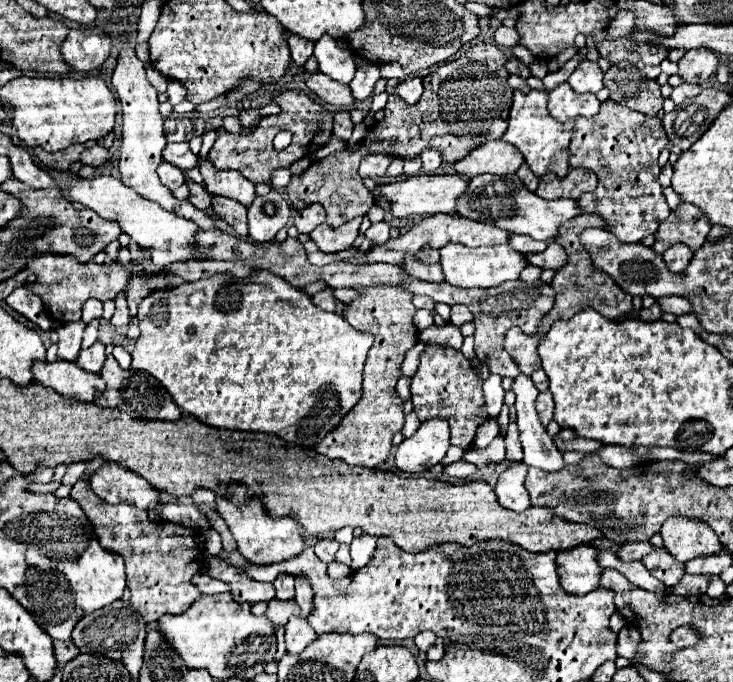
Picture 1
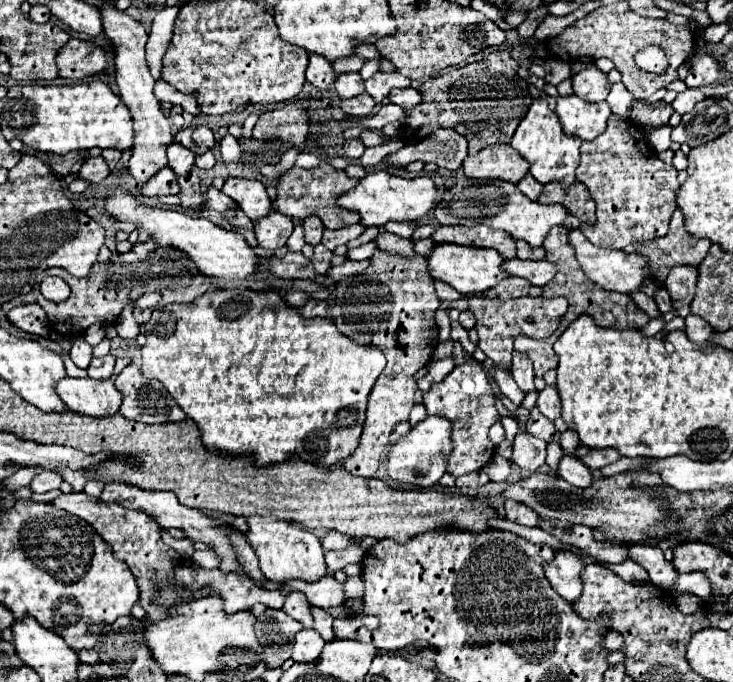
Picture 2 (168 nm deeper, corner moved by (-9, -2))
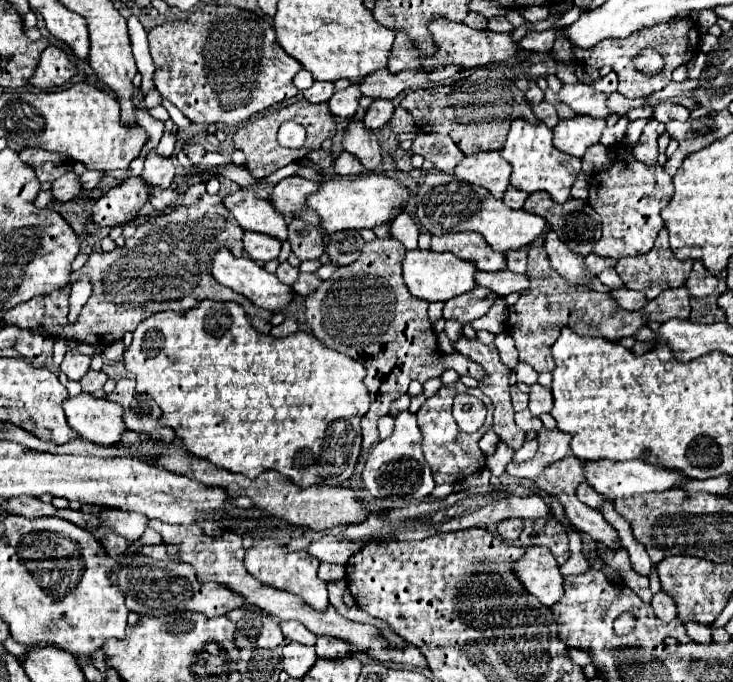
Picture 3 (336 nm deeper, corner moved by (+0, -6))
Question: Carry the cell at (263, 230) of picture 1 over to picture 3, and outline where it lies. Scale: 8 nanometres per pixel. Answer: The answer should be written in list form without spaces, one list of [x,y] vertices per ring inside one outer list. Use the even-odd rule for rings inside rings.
[[[245,232],[243,246],[245,246],[247,256],[261,264],[277,258],[279,250],[281,250],[281,242],[277,238],[271,238],[271,236],[265,236],[259,232]]]

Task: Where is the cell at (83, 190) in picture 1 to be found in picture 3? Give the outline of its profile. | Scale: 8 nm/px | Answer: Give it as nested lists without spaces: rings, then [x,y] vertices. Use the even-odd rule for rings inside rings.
[[[221,248],[215,254],[215,260],[213,260],[213,278],[219,284],[223,284],[223,286],[227,286],[227,288],[243,294],[249,302],[253,302],[255,306],[259,306],[263,310],[283,310],[293,300],[293,296],[295,296],[295,292],[291,290],[291,286],[283,284],[275,274],[267,272],[263,266],[255,264],[249,258],[235,258],[225,248]]]

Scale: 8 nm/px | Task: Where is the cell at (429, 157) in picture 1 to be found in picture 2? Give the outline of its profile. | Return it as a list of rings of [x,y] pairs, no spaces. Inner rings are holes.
[[[436,130],[432,136],[420,140],[418,144],[406,144],[398,152],[390,152],[384,156],[386,166],[404,168],[410,162],[434,162],[438,168],[458,170],[468,156],[466,152],[466,138],[454,130]]]

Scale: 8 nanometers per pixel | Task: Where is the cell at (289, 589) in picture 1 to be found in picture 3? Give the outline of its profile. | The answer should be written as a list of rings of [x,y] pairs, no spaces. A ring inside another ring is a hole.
[[[289,620],[281,622],[281,630],[289,640],[305,644],[305,646],[313,646],[317,640],[317,636],[313,632],[309,632],[305,626],[301,626],[301,622],[289,622]]]

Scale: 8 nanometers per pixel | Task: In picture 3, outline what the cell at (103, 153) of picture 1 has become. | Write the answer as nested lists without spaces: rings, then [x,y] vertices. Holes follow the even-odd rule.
[[[67,172],[63,174],[61,178],[57,178],[53,184],[51,184],[51,192],[53,192],[53,200],[57,204],[65,204],[69,200],[73,200],[81,190],[81,184],[77,180],[77,174],[73,172]]]

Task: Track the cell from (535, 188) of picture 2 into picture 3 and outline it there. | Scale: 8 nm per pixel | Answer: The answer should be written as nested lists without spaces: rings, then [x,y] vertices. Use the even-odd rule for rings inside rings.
[[[509,186],[507,192],[505,192],[505,196],[503,196],[503,202],[505,202],[509,208],[513,208],[513,210],[523,208],[523,202],[525,202],[525,200],[527,200],[527,194],[521,192],[521,190],[515,190],[513,186]]]

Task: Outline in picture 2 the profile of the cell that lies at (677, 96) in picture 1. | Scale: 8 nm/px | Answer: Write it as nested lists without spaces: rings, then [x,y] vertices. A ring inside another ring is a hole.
[[[688,88],[686,92],[682,92],[682,94],[676,96],[676,100],[672,102],[672,108],[674,108],[678,114],[686,114],[686,112],[690,112],[690,110],[694,108],[694,104],[700,102],[700,100],[704,100],[704,94],[702,94],[698,88]]]

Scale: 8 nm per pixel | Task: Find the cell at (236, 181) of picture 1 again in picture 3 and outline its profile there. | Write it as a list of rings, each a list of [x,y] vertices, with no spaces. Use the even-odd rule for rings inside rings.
[[[237,190],[223,200],[243,230],[273,236],[281,242],[287,240],[287,222],[275,212],[271,202],[261,200],[253,190]]]

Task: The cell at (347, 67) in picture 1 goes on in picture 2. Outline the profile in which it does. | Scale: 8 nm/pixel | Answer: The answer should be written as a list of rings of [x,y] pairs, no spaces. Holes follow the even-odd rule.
[[[358,72],[338,74],[334,86],[336,86],[336,92],[340,98],[352,98],[352,96],[358,96],[364,92],[364,80]]]

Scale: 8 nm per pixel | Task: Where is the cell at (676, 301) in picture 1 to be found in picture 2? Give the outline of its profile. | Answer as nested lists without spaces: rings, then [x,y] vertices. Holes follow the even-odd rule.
[[[664,286],[656,292],[654,300],[656,300],[656,306],[660,308],[662,314],[666,314],[666,312],[674,312],[674,302],[672,302],[672,298],[670,298],[670,294],[668,294],[668,290],[666,290]]]

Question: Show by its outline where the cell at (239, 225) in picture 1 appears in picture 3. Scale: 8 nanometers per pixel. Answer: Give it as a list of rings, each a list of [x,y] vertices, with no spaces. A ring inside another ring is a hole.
[[[193,184],[181,198],[181,202],[163,212],[157,214],[153,218],[149,218],[147,222],[143,222],[135,236],[131,236],[129,240],[125,240],[123,248],[115,248],[113,252],[113,264],[111,264],[111,252],[93,252],[87,260],[87,264],[73,272],[69,278],[69,284],[73,284],[75,280],[79,280],[81,276],[89,276],[93,282],[93,294],[87,300],[87,304],[83,306],[83,310],[79,312],[79,320],[75,324],[67,322],[67,314],[69,314],[69,302],[47,302],[47,296],[37,296],[31,298],[25,304],[19,304],[15,308],[11,308],[5,314],[5,324],[23,328],[23,330],[47,330],[51,334],[55,334],[57,330],[65,330],[69,332],[73,338],[77,338],[79,342],[91,344],[91,346],[107,346],[115,340],[121,340],[125,332],[135,332],[137,324],[143,322],[145,316],[151,316],[151,304],[161,306],[161,310],[173,310],[173,312],[187,312],[191,306],[171,306],[173,302],[181,302],[181,300],[189,300],[189,302],[199,302],[199,300],[233,300],[237,304],[241,304],[245,308],[247,316],[259,316],[263,320],[271,320],[271,314],[253,306],[251,302],[245,300],[245,296],[221,286],[217,280],[213,280],[211,276],[211,262],[213,262],[213,254],[221,248],[229,248],[233,256],[243,256],[243,228],[237,224],[237,220],[233,218],[233,214],[223,206],[223,200],[219,196],[211,196],[205,190],[205,184]]]

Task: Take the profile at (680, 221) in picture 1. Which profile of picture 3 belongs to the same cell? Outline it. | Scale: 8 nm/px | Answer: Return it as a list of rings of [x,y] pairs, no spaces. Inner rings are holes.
[[[663,228],[657,236],[657,242],[653,246],[653,250],[649,254],[643,254],[643,256],[635,256],[635,258],[621,258],[617,260],[617,274],[619,278],[623,280],[625,288],[629,290],[637,290],[637,292],[643,292],[647,300],[653,300],[657,298],[663,290],[667,288],[679,288],[679,286],[685,286],[687,278],[689,278],[689,272],[691,272],[691,266],[693,262],[681,262],[673,256],[673,252],[669,250],[669,234],[667,230]]]

